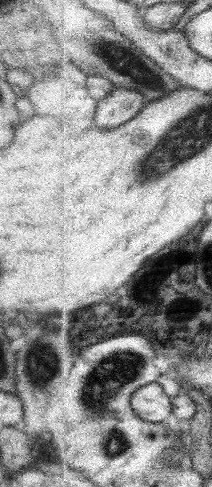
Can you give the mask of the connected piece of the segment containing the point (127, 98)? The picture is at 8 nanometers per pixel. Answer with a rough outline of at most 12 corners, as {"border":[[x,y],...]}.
{"border":[[117,87],[98,101],[96,126],[113,130],[135,118],[147,100]]}

